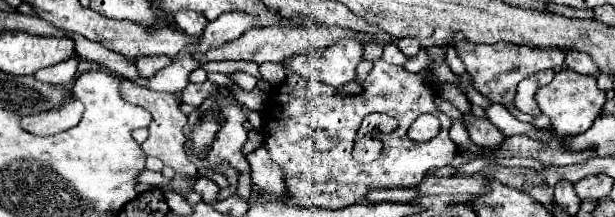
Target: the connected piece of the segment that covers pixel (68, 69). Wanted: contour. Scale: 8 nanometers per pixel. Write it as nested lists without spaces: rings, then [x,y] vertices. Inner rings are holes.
[[[72,55],[70,59],[58,63],[58,65],[52,65],[52,67],[46,67],[46,69],[40,69],[34,77],[38,81],[44,81],[44,83],[54,83],[54,85],[68,85],[76,79],[76,71],[78,71],[78,63],[80,59],[76,55]]]

